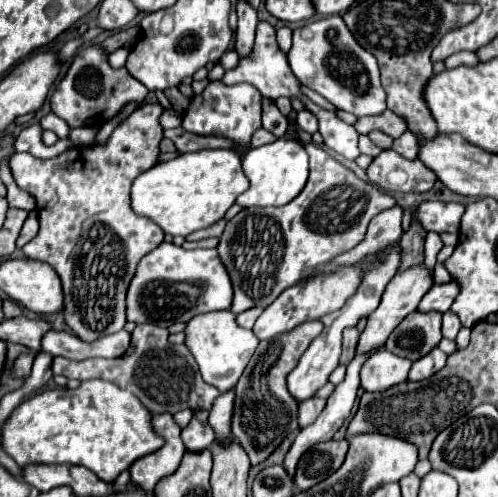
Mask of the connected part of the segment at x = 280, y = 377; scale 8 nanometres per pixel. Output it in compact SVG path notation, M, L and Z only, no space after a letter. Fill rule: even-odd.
M305 322L293 332L285 332L281 336L275 336L273 340L259 342L255 354L251 356L241 380L235 386L235 408L233 408L233 420L231 420L231 432L237 438L239 444L247 450L251 464L261 464L265 458L281 444L281 440L297 430L297 402L293 402L293 396L287 392L285 378L287 374L297 366L301 354L307 350L313 338L317 338L323 332L323 322Z

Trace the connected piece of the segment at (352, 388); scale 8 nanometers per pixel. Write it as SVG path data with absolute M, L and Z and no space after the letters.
M365 354L365 356L355 356L355 358L347 364L347 376L345 376L345 380L335 388L335 392L329 396L325 410L319 414L319 418L317 418L311 426L303 428L303 430L297 434L297 438L293 440L289 452L285 454L285 460L283 460L283 468L287 470L289 476L295 476L295 468L297 468L299 458L301 458L301 456L303 456L313 444L319 444L319 442L327 442L327 440L331 440L333 434L343 426L343 422L345 422L347 416L351 414L353 402L355 402L355 398L357 398L357 388L359 388L359 370L361 370L361 366L363 366L363 362L365 362L367 358L369 358L369 354Z

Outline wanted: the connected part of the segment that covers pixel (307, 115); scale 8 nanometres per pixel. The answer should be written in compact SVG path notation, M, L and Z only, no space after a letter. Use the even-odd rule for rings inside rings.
M301 110L295 120L297 120L297 124L299 124L301 130L305 130L309 134L315 134L317 132L317 118L309 110Z

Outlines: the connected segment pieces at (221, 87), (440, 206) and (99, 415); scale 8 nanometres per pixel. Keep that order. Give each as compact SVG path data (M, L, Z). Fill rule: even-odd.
M209 82L209 86L201 94L191 98L181 126L201 136L223 136L235 144L233 150L239 156L245 156L253 134L257 132L257 128L261 128L261 94L249 84L227 86L223 82Z
M423 202L413 210L413 218L433 232L459 232L465 206L457 202Z
M105 380L83 382L77 390L55 388L19 404L1 424L1 448L19 466L81 464L101 480L115 480L137 458L163 446L151 428L151 412L127 390Z

